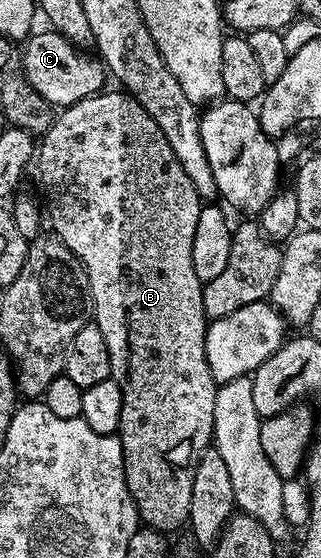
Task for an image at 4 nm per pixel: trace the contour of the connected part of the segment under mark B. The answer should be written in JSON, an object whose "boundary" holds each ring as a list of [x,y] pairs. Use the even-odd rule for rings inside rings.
{"boundary":[[[105,89],[86,97],[74,105],[63,108],[53,118],[50,129],[45,131],[38,143],[38,154],[34,159],[34,171],[40,178],[40,191],[44,194],[43,206],[46,208],[46,219],[52,222],[51,230],[83,263],[88,278],[90,311],[98,329],[102,329],[102,337],[106,337],[106,349],[110,353],[111,378],[122,389],[122,421],[120,422],[120,444],[124,450],[124,476],[126,485],[132,494],[132,500],[141,520],[156,531],[171,533],[175,527],[184,527],[190,513],[190,493],[194,486],[194,469],[200,460],[200,454],[213,442],[214,429],[214,397],[217,383],[210,373],[210,365],[206,361],[204,338],[209,320],[204,318],[202,309],[202,293],[204,284],[200,282],[198,273],[194,273],[194,229],[198,229],[198,217],[202,200],[194,189],[194,181],[186,177],[186,169],[174,157],[174,149],[170,149],[170,141],[162,129],[158,129],[154,117],[142,109],[138,100],[123,90]]]}

